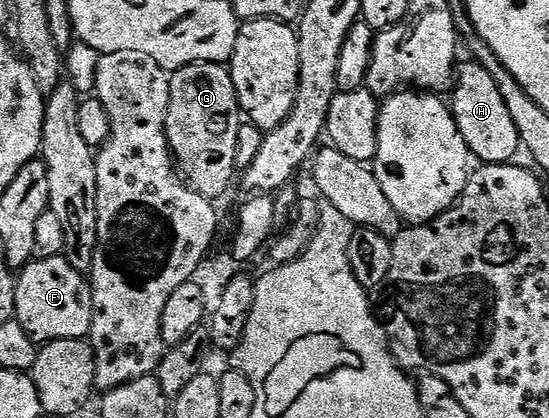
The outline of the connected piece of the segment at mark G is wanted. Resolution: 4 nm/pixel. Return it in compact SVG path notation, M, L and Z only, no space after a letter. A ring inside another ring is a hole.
M191 64L175 69L170 76L170 106L166 114L166 138L168 147L183 179L198 194L217 198L232 184L232 175L238 172L236 151L238 150L238 130L242 123L240 103L234 90L231 71L223 64Z

